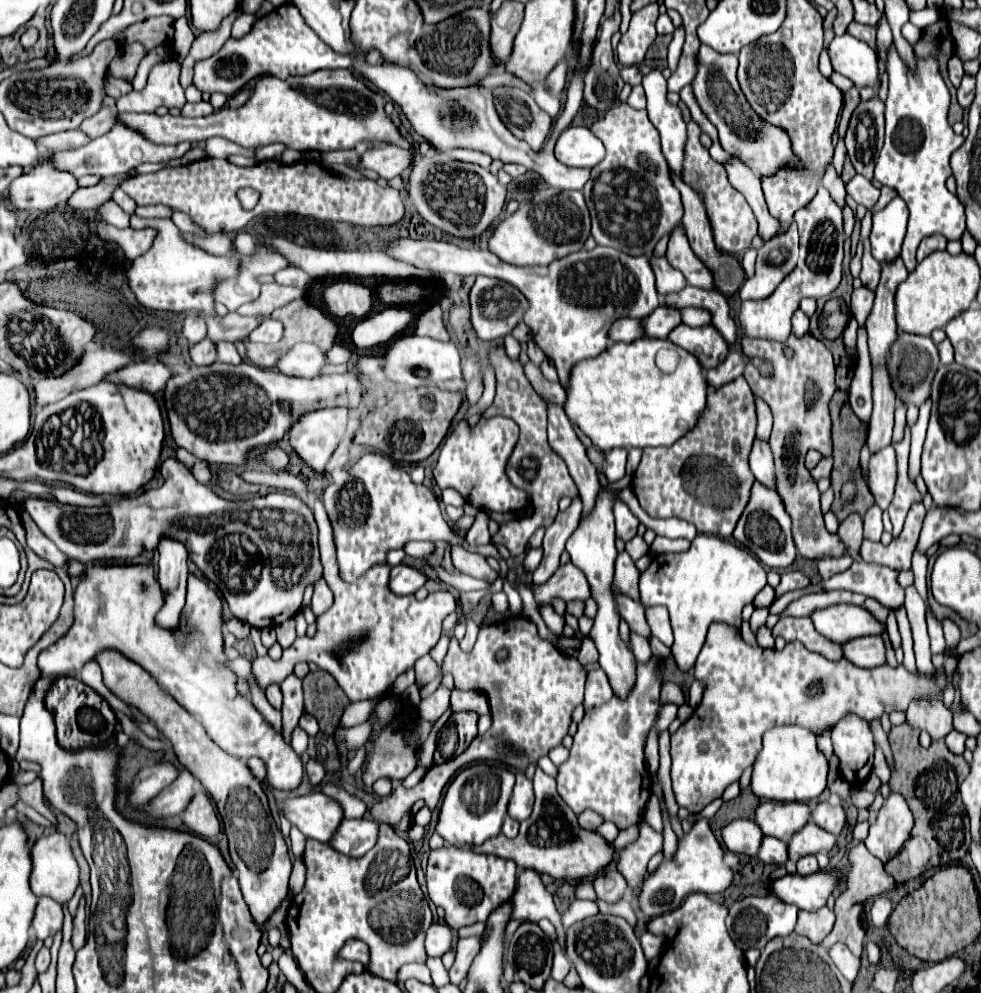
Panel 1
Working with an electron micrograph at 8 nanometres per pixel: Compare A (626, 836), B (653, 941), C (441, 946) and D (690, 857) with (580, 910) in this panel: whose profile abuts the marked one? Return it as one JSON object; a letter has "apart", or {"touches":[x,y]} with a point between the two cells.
{"A":"apart","B":"apart","C":"apart","D":"apart"}

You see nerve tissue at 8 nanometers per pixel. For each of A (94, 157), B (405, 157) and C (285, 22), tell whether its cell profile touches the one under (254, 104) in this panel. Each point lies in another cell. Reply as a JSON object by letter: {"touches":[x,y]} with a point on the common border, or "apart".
{"A":{"touches":[150,138]},"B":{"touches":[397,145]},"C":{"touches":[302,75]}}

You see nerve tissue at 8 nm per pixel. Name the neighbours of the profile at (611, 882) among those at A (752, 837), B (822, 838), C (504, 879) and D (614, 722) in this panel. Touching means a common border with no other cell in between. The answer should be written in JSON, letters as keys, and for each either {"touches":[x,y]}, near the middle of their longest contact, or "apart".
{"A":"apart","B":"apart","C":"apart","D":{"touches":[624,877]}}

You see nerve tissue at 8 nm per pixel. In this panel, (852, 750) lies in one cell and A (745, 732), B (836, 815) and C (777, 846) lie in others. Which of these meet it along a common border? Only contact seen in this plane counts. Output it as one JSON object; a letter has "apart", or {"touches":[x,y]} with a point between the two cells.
{"A":{"touches":[852,713]},"B":"apart","C":"apart"}

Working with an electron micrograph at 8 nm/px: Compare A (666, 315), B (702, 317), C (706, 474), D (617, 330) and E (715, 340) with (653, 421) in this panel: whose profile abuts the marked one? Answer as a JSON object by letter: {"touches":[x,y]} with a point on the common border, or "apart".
{"A":{"touches":[655,337]},"B":"apart","C":{"touches":[688,430]},"D":{"touches":[626,342]},"E":{"touches":[688,351]}}

